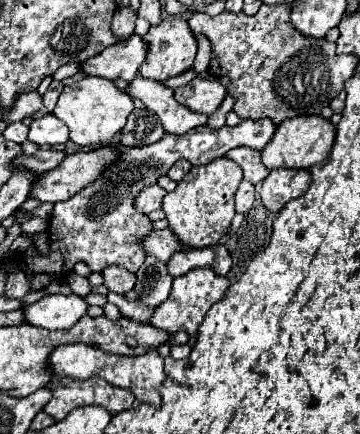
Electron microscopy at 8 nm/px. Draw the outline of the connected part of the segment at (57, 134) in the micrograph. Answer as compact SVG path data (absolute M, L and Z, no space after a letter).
M48 113L32 121L28 141L34 141L38 145L64 145L68 141L68 127L60 123L54 113Z

